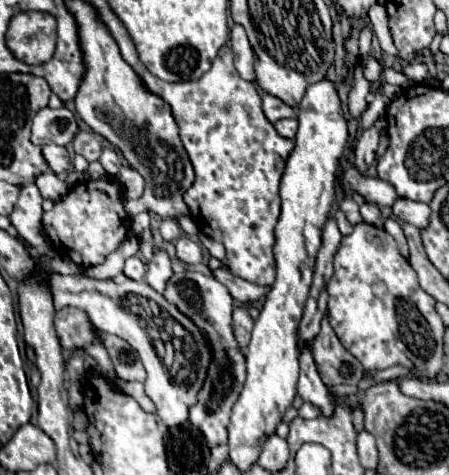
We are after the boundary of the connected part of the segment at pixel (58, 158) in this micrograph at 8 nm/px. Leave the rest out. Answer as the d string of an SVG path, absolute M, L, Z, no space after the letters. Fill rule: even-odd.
M46 144L42 146L42 154L48 162L48 166L56 172L56 174L62 174L66 170L70 170L72 166L72 160L70 160L70 154L64 146L58 146L58 144Z

